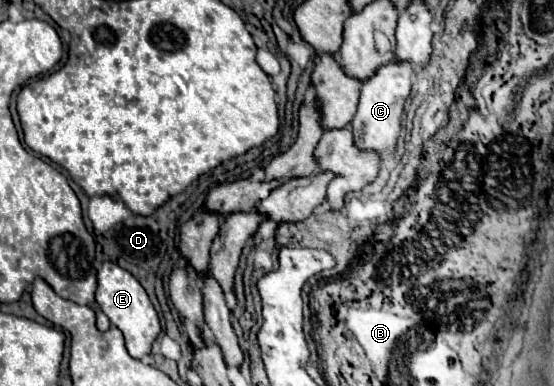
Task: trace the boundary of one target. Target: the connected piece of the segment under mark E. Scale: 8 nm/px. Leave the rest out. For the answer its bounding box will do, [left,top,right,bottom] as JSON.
[97,262,161,360]

